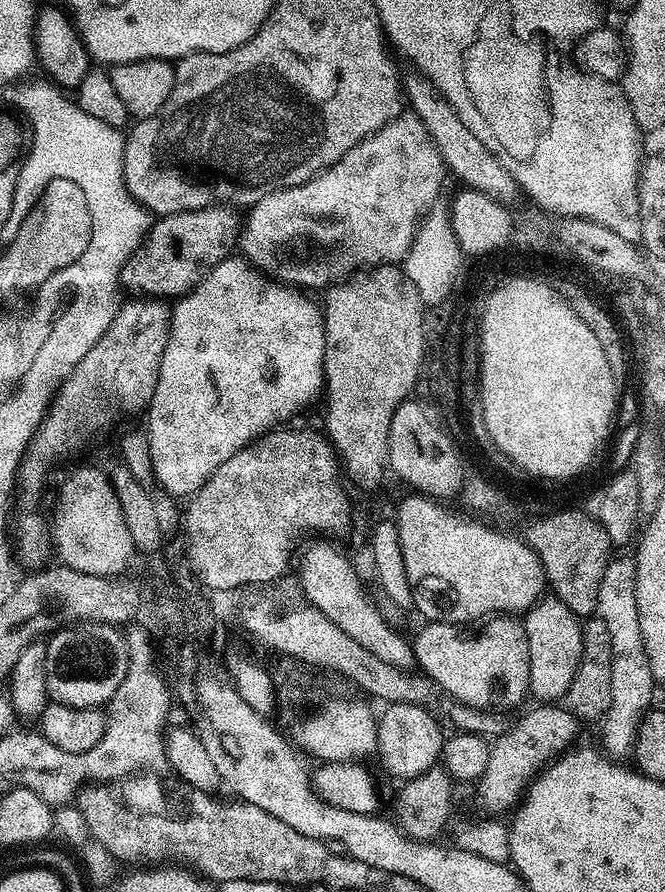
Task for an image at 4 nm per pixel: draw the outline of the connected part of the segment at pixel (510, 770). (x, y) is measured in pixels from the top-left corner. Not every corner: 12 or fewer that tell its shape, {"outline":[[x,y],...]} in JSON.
{"outline":[[538,704],[489,749],[476,784],[486,809],[510,810],[563,755],[580,722]]}

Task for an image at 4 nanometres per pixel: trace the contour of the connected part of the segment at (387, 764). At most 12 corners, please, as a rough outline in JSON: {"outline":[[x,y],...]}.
{"outline":[[388,704],[375,755],[400,782],[441,763],[446,732],[418,704]]}

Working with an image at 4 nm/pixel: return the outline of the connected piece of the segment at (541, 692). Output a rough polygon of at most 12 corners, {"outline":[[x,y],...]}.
{"outline":[[548,594],[522,623],[528,691],[563,701],[582,658],[581,617]]}

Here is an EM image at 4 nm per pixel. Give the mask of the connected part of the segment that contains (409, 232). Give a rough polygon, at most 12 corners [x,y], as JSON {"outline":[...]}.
{"outline":[[413,111],[251,205],[243,255],[301,290],[399,265],[444,160]]}

